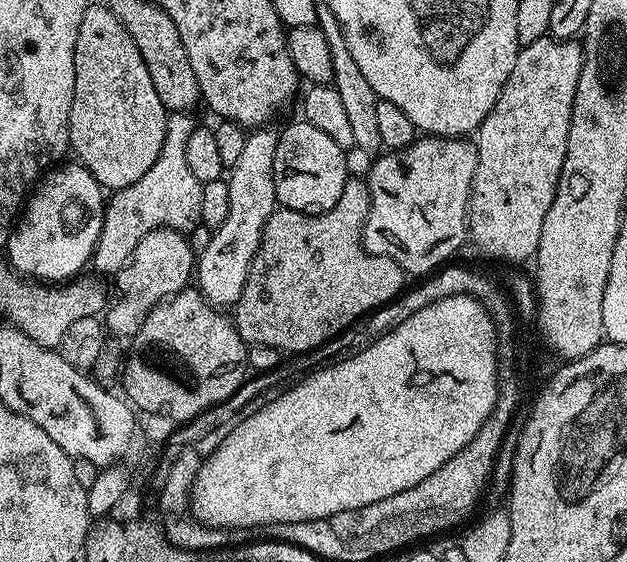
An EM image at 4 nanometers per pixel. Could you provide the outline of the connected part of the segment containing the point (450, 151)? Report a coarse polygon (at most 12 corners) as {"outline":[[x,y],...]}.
{"outline":[[421,136],[367,173],[365,251],[432,275],[467,242],[469,140]]}

